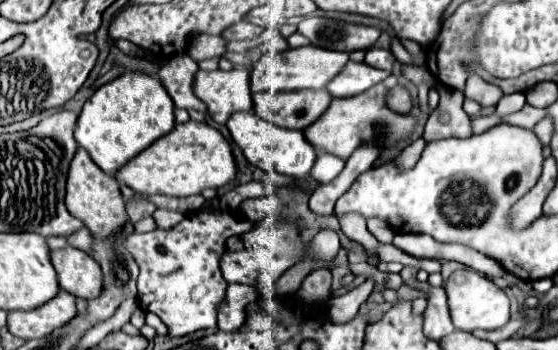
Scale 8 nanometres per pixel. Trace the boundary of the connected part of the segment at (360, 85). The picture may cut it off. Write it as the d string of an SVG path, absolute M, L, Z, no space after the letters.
M348 60L346 68L342 68L342 72L338 74L338 80L334 80L334 84L330 84L330 88L326 88L326 90L334 98L348 98L348 96L356 96L360 92L366 92L374 84L382 82L386 76L390 76L390 72L372 68L364 62L358 64L358 62Z

